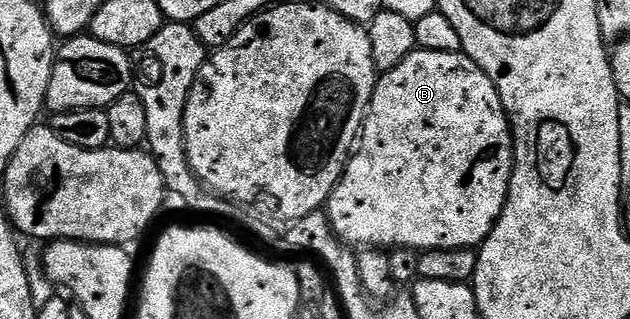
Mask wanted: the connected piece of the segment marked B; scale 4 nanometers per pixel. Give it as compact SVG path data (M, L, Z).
M415 50L395 70L384 73L378 79L365 122L361 125L361 135L355 151L341 181L333 187L327 201L329 225L342 244L353 250L412 250L421 252L453 252L456 248L480 249L485 239L501 217L505 199L509 197L509 183L513 177L513 133L509 127L509 117L501 104L499 94L487 78L485 71L464 52L427 52Z

